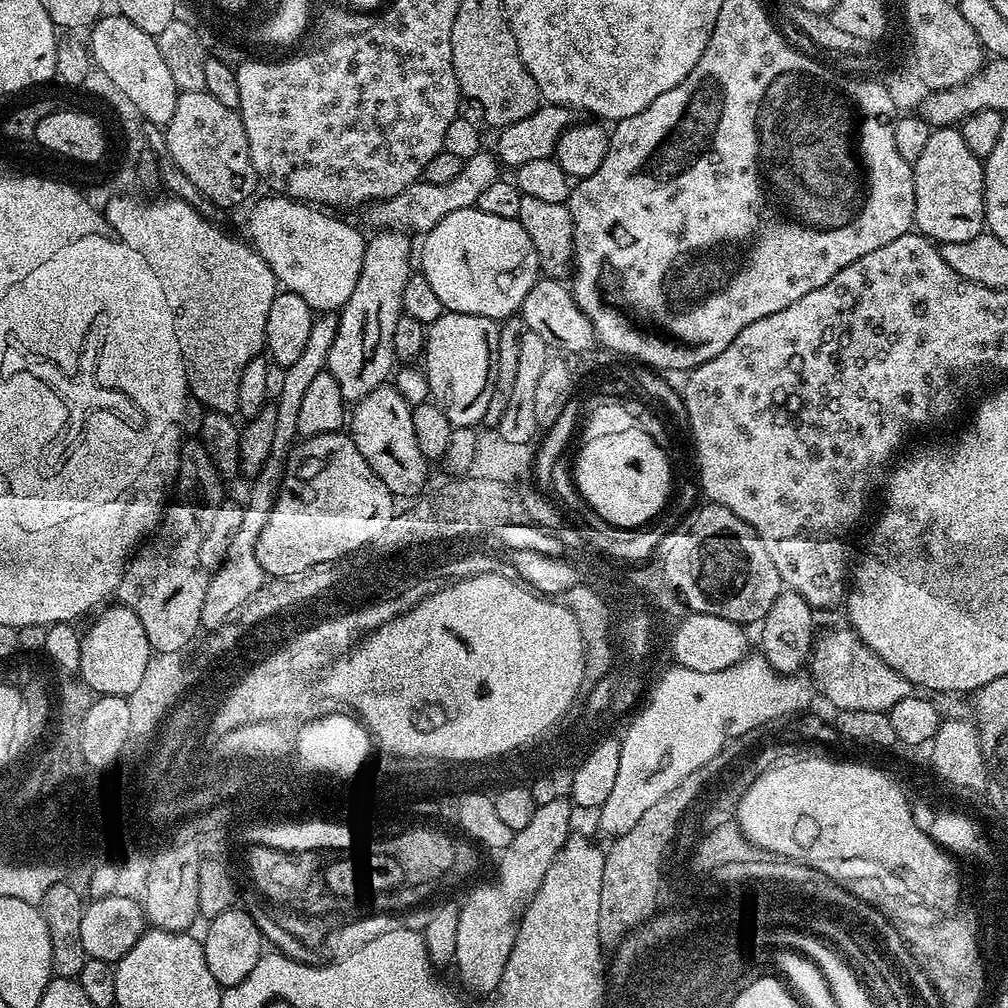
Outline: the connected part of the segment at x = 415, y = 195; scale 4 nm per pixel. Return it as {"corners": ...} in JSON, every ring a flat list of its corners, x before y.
{"corners":[[483,150,469,160,464,161,462,170,451,182,442,186,417,182,411,184,402,194,389,200,377,200,369,203,363,209,364,220,372,230,387,230,390,232,407,232,409,234,426,234,446,218,446,214,454,214,454,210,475,208,478,197,486,191,495,180,501,179,502,172,498,161,491,151]]}

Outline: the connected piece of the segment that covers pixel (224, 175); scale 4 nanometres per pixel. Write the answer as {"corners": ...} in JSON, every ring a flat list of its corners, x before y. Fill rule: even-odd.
{"corners":[[206,91,180,92,174,114,170,122,163,125,163,132,168,153,174,158,178,170,182,170,210,202,232,210,239,204,247,205,257,195,258,177,254,162,250,162,250,146,237,109,222,106,218,98]]}

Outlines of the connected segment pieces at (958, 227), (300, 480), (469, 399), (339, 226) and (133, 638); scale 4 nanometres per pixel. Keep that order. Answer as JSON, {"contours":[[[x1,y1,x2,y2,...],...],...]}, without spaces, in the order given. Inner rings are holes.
{"contours":[[[933,127,926,150,918,157,918,162,912,165,914,174,914,224,921,236,927,236,937,245,950,242,970,242,978,233,985,231,984,222,984,165,966,146,959,127]],[[339,431,301,439,288,453,276,501,258,538,257,557,269,577,298,577,299,571,310,564,338,556,358,544,372,543,372,536,389,525,394,513,392,503,392,492,386,490,382,478,370,470,366,458,358,454,351,435]],[[445,310,433,324,427,325,426,331,427,336,422,355,422,367,425,376,428,378,428,391,431,399,440,407,442,414,446,414,448,421,455,427,470,428,479,425,486,414,486,406,490,406,490,394,494,394,494,382,498,378,498,334,500,333,500,324,495,320,479,316,478,314,462,314,461,312,449,312]],[[275,194,264,195,268,196,261,195,251,205,252,213,248,216,246,236,252,247,268,263,281,289,298,294,298,298,303,298,317,313,339,313,344,303,350,298,350,294,354,294,358,274,362,274,366,236,363,236,354,225,339,220,336,214,329,214,319,207,305,204,302,200,292,200,289,196]],[[123,606,115,607,105,607,99,613,101,616,89,626,88,633,83,633,78,676,93,693,128,697,141,685,142,674,145,673,147,660,151,658,153,650,148,644,146,630,142,630,142,622,138,622,138,614]]]}

